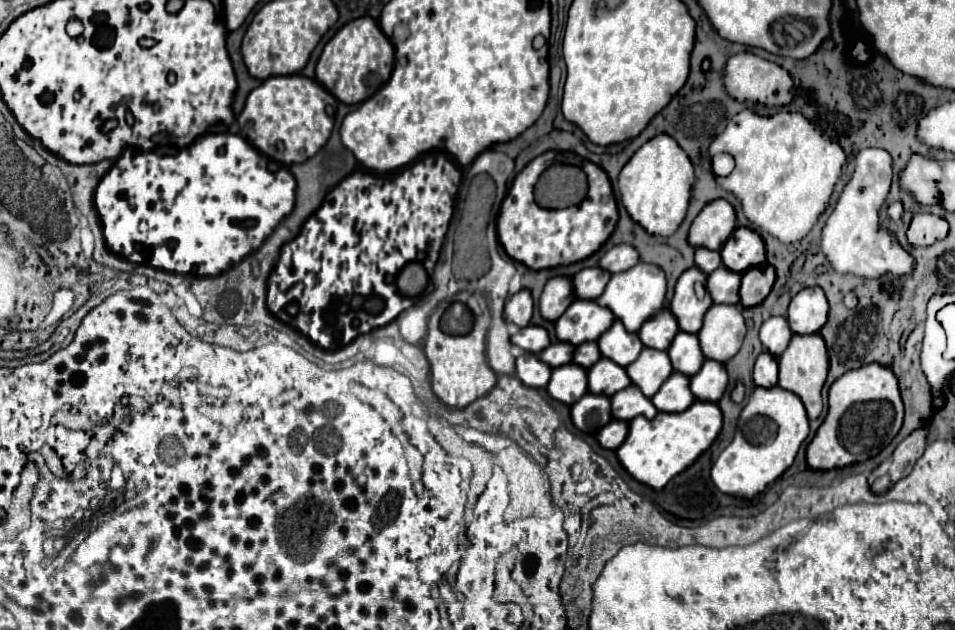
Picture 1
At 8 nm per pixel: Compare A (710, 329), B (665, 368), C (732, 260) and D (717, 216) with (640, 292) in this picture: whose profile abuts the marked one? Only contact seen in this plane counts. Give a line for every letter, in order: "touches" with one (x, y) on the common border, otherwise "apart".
A: apart
B: apart
C: apart
D: apart

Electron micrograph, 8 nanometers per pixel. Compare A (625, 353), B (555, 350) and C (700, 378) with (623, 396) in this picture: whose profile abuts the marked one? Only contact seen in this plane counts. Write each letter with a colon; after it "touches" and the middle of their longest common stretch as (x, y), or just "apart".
A: apart
B: apart
C: apart

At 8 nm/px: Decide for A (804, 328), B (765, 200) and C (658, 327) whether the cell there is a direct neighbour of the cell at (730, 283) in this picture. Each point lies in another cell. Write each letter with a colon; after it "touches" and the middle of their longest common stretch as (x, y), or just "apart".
A: apart
B: apart
C: apart

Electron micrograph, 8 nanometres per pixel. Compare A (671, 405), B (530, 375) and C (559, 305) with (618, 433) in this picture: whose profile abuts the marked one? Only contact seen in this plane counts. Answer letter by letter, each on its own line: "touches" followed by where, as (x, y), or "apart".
A: apart
B: apart
C: apart

